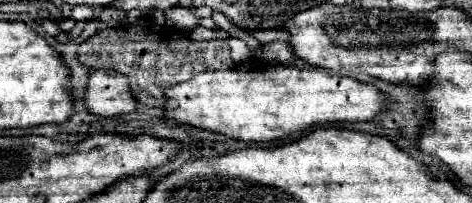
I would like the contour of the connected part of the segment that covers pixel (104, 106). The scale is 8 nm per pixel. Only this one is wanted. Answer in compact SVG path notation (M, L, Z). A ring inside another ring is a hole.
M91 72L85 100L89 112L97 116L131 114L137 108L137 100L131 96L129 80L121 72Z

